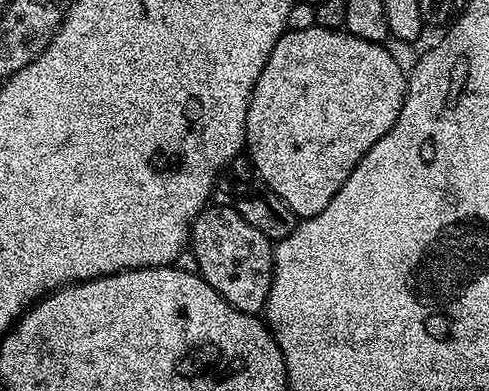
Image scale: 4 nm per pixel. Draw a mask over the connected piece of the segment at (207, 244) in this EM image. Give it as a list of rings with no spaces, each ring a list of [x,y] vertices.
[[[208,206],[199,212],[191,224],[189,249],[196,255],[198,275],[209,282],[209,286],[229,302],[229,306],[252,314],[266,309],[275,265],[273,241],[265,238],[261,230],[249,226],[235,207]]]

